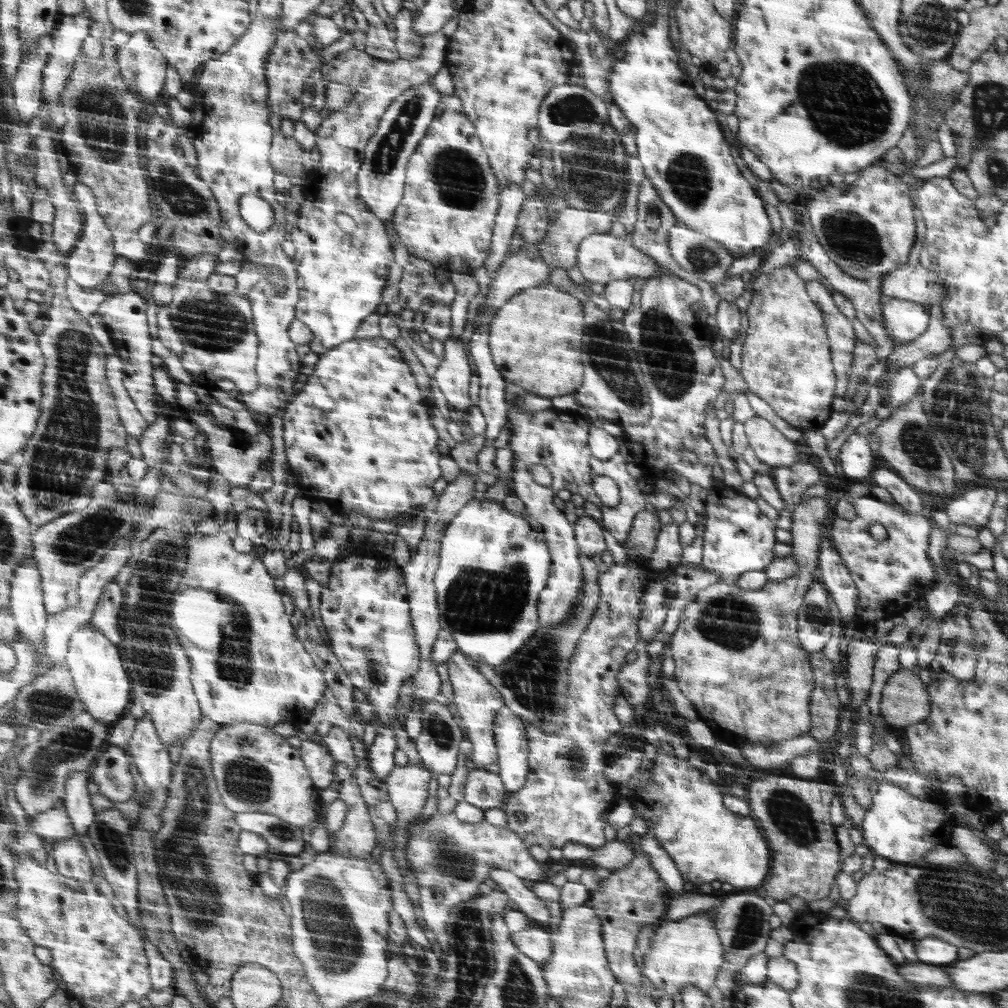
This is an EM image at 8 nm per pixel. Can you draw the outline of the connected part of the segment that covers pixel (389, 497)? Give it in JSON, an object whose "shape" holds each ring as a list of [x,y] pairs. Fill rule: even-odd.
{"shape":[[[381,336],[378,338],[350,339],[319,355],[310,380],[314,380],[312,388],[308,388],[308,384],[306,384],[306,388],[287,404],[283,417],[285,452],[290,464],[289,468],[292,470],[293,477],[297,480],[295,484],[297,484],[299,492],[312,502],[322,500],[331,504],[332,510],[345,515],[358,512],[369,516],[372,521],[392,520],[392,518],[408,512],[412,508],[424,508],[424,504],[428,504],[434,498],[434,492],[432,492],[434,480],[438,480],[443,474],[442,469],[438,466],[438,460],[442,456],[436,448],[438,446],[438,434],[430,424],[430,414],[428,414],[428,403],[430,402],[426,402],[426,398],[420,394],[420,388],[416,386],[416,380],[410,374],[410,368],[406,366],[400,352],[388,342],[387,338]]]}

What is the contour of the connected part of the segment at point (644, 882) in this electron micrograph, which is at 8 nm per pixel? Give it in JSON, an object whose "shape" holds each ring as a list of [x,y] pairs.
{"shape":[[[632,846],[633,859],[625,868],[616,868],[609,878],[600,880],[597,890],[589,891],[588,903],[595,909],[602,921],[603,940],[606,943],[607,960],[615,971],[615,977],[623,984],[637,988],[643,986],[644,976],[636,966],[632,951],[638,946],[640,930],[652,922],[664,918],[664,892],[666,884],[652,870],[650,862],[640,854],[639,846]]]}

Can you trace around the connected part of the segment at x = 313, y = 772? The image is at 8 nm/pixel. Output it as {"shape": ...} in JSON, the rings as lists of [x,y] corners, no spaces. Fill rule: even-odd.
{"shape":[[[303,738],[301,752],[302,762],[306,764],[306,769],[316,788],[325,789],[332,782],[332,768],[334,768],[334,758],[328,754],[327,746],[320,746],[320,738]]]}

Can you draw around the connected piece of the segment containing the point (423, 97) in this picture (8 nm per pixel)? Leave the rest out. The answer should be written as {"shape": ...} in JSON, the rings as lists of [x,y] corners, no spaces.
{"shape":[[[430,82],[410,86],[397,96],[380,119],[378,129],[368,140],[360,172],[358,194],[380,220],[391,219],[400,204],[405,188],[405,171],[408,159],[416,151],[421,139],[426,136],[434,121],[435,110],[443,95]]]}

